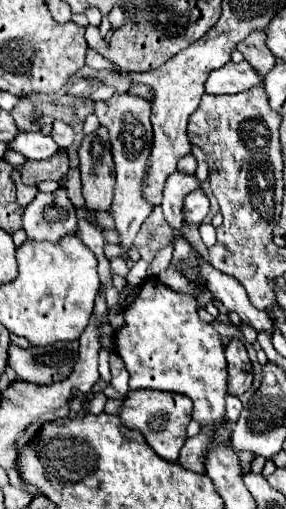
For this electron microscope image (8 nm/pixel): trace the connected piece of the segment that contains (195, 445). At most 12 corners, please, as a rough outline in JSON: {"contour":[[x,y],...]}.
{"contour":[[206,432],[188,438],[178,464],[190,472],[204,472]]}

